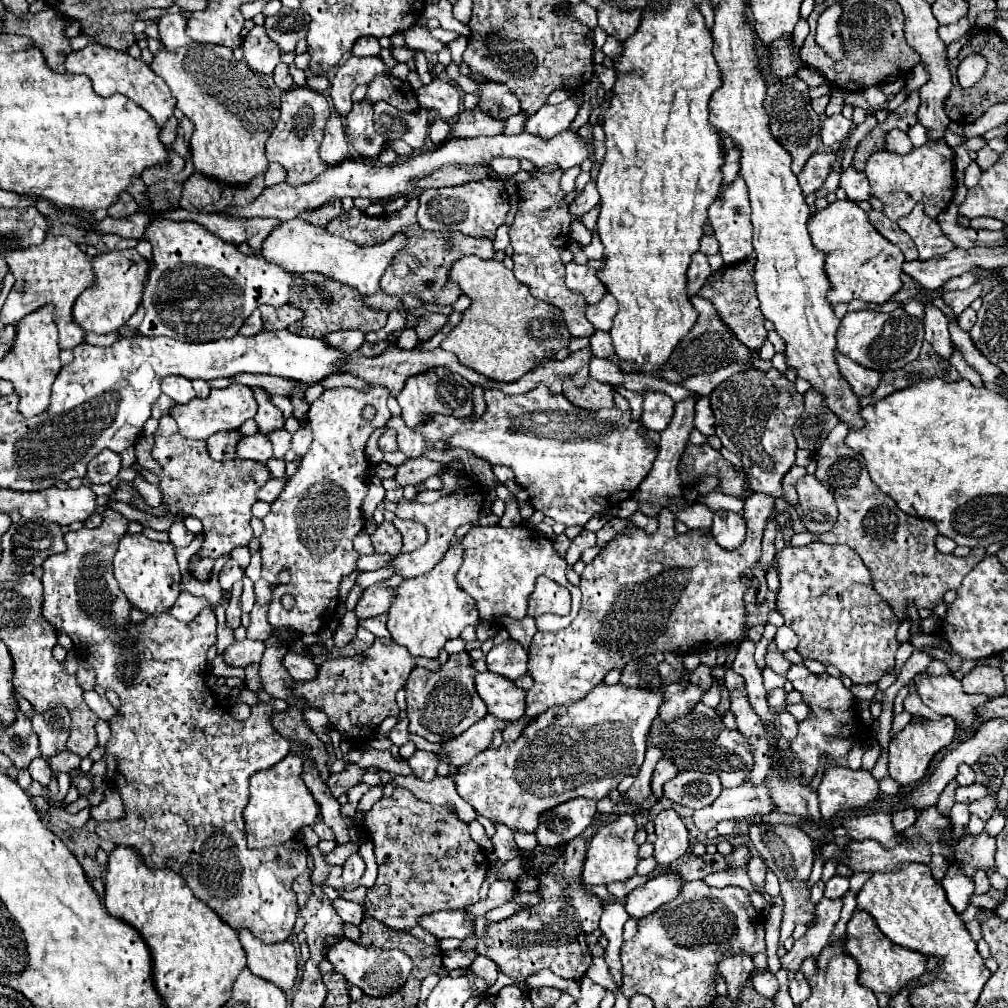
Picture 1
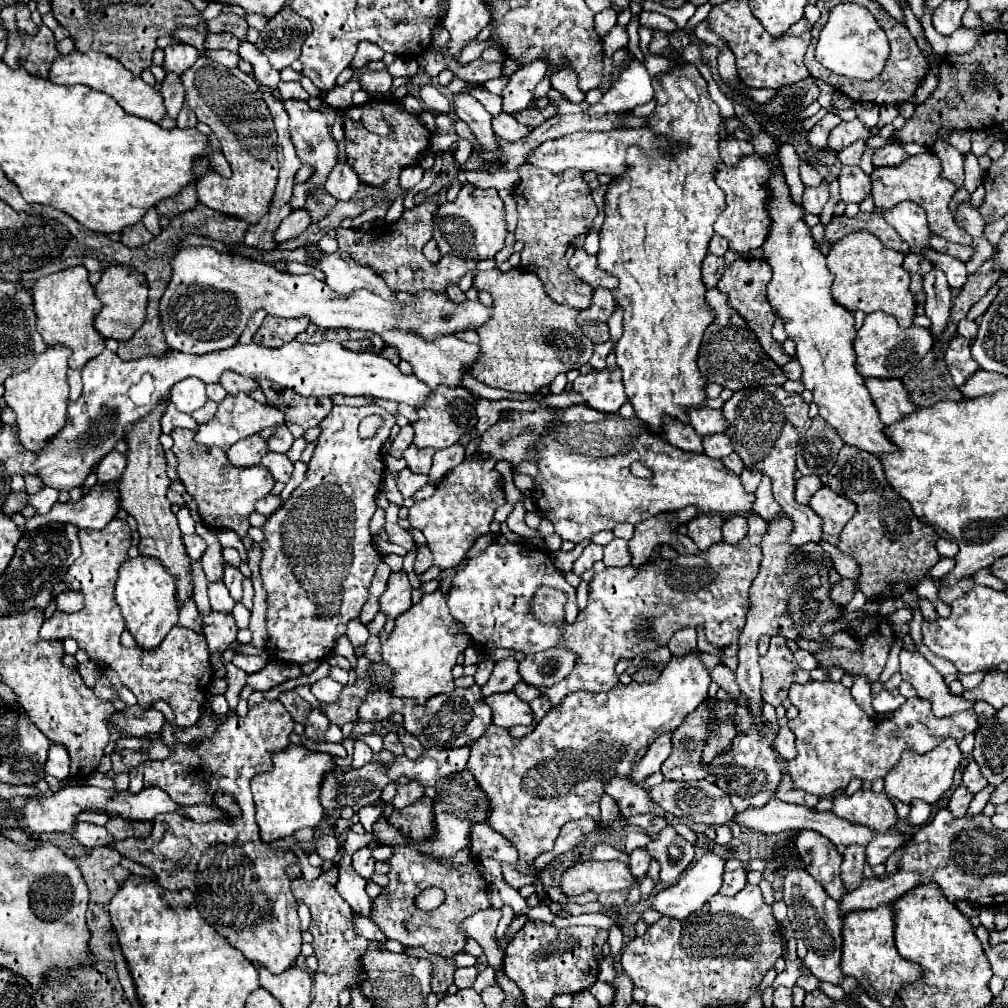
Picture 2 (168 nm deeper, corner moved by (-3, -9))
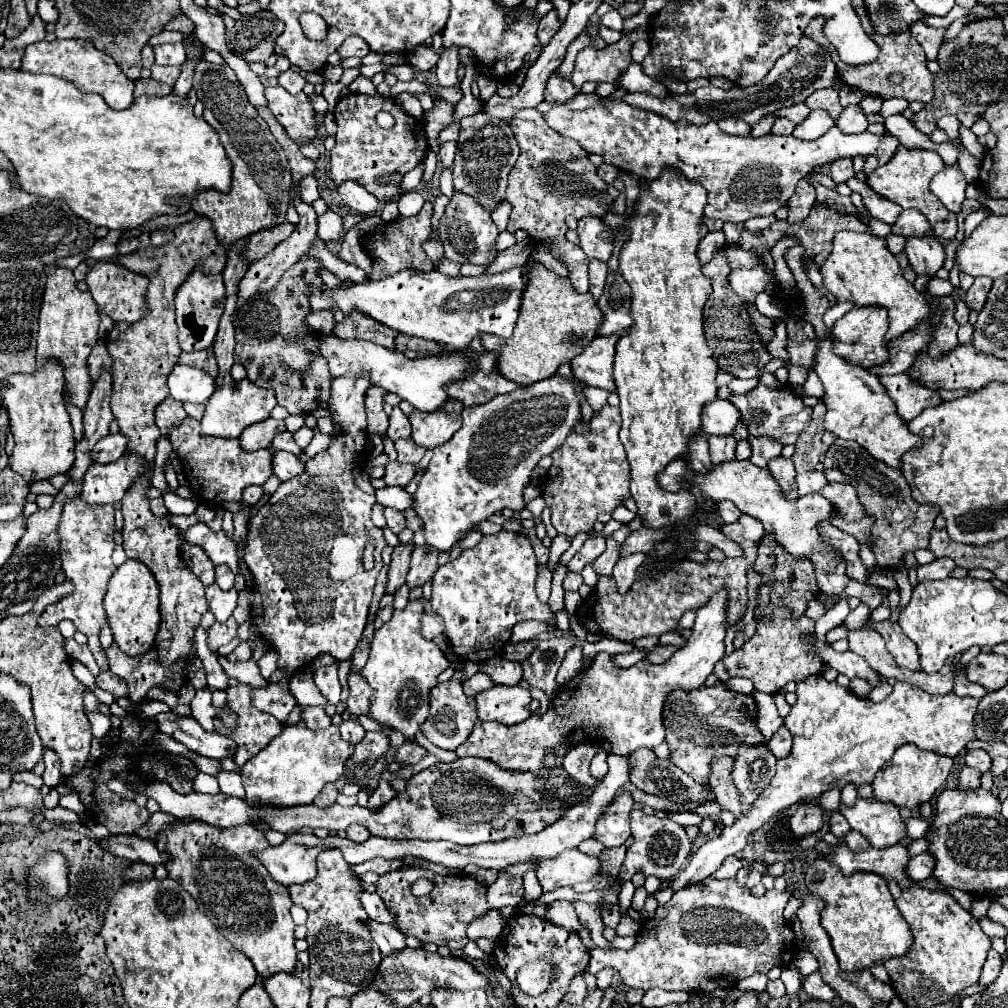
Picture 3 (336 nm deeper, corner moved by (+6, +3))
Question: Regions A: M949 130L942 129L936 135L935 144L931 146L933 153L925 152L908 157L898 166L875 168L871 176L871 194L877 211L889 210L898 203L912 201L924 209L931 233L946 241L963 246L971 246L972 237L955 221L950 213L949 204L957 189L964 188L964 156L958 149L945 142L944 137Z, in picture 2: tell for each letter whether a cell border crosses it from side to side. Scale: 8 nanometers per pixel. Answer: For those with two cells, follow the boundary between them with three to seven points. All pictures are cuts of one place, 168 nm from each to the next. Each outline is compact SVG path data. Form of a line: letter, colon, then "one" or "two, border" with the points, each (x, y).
A: two, border (932, 153), (941, 164), (941, 175), (957, 188)

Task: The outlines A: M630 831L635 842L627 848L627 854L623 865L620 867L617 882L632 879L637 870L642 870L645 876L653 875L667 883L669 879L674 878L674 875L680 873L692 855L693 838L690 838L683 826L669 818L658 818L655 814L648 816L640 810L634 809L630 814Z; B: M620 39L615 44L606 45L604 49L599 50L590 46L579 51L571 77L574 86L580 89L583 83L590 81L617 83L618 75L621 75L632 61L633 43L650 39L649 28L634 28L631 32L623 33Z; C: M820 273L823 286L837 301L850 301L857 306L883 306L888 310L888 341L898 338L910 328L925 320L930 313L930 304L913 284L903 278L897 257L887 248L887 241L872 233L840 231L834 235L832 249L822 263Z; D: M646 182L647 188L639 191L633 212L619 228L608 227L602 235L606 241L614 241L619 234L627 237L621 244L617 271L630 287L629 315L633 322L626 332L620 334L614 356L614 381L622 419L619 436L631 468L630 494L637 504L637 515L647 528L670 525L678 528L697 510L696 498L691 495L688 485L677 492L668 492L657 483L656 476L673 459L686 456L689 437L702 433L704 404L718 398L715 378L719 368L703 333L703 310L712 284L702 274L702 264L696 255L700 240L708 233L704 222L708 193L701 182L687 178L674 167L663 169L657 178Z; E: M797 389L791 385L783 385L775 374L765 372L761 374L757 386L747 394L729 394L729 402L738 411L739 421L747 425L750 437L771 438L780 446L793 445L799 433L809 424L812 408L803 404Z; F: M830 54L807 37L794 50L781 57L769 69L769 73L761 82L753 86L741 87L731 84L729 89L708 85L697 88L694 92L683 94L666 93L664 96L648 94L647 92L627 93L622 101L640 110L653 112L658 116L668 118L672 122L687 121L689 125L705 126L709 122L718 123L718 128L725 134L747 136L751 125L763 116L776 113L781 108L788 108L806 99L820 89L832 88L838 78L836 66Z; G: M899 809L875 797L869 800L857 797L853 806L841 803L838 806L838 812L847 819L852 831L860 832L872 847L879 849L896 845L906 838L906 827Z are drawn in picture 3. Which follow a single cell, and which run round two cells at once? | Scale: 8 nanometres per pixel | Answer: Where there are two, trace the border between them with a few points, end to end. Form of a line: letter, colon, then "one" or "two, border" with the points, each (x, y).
A: one
B: one
C: one
D: one
E: one
F: two, border (718, 123), (725, 117), (732, 117), (750, 125)
G: one

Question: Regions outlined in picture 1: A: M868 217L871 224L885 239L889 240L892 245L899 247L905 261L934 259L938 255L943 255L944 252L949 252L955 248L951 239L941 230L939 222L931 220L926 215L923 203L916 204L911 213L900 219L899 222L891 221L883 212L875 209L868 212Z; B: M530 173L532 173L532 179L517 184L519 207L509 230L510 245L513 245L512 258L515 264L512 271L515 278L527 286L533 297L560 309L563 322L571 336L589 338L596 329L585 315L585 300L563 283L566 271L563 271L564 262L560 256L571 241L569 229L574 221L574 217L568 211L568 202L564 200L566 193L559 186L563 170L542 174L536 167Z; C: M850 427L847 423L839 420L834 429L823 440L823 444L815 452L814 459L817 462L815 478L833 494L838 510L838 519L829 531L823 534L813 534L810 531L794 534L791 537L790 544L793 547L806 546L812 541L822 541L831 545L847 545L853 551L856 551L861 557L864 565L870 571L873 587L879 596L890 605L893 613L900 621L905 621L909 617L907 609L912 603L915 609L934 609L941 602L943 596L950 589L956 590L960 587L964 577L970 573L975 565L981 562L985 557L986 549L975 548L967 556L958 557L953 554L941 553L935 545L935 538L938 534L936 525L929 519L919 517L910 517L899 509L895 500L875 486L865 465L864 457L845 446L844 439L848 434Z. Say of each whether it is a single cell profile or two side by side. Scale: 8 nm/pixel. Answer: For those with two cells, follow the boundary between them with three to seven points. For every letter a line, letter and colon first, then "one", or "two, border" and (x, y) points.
A: two, border (898, 222), (897, 224), (914, 243), (919, 259)
B: one
C: one

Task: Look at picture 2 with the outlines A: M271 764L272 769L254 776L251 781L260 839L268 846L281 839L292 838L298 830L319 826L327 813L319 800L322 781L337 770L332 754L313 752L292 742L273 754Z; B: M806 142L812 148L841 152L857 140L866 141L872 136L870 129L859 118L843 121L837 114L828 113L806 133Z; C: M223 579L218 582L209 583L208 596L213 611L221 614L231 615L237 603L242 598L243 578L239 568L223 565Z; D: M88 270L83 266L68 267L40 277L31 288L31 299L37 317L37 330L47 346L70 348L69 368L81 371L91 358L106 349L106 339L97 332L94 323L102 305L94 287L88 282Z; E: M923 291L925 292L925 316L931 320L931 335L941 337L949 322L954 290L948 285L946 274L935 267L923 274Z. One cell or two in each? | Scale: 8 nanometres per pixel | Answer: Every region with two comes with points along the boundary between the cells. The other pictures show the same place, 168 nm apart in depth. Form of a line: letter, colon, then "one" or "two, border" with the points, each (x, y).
A: one
B: two, border (843, 121), (829, 133), (827, 137), (828, 147)
C: two, border (221, 581), (228, 592), (236, 603)
D: one
E: one

